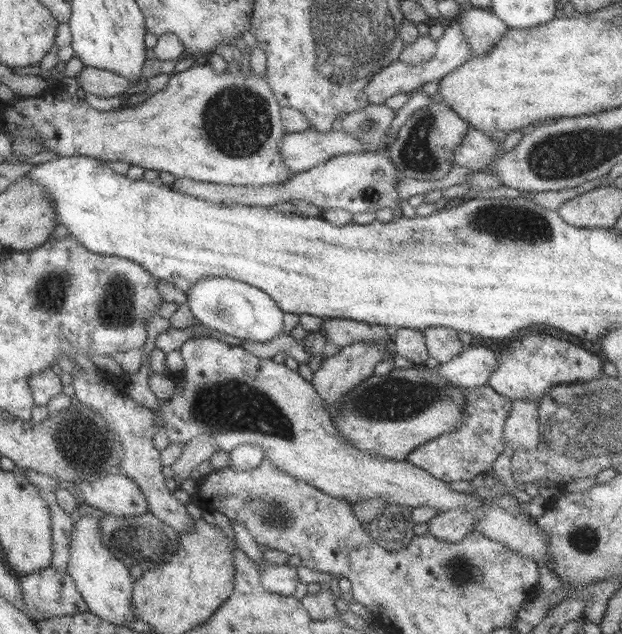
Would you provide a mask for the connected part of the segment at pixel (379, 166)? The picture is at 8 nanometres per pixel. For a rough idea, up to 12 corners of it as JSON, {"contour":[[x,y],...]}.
{"contour":[[386,150],[331,157],[287,182],[220,185],[176,178],[213,204],[297,199],[357,215],[400,207]]}

